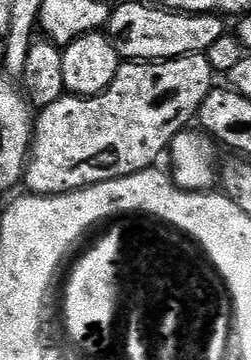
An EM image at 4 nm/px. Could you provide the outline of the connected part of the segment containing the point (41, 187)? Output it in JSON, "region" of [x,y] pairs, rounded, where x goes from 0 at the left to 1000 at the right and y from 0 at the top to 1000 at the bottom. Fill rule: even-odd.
{"region":[[[781,150],[773,156],[725,156],[685,167],[606,167],[598,172],[490,172],[466,194],[466,217],[394,267],[291,267],[251,264],[211,294],[167,303],[151,314],[139,342],[139,375],[124,392],[124,431],[108,450],[100,481],[104,531],[143,544],[239,544],[251,533],[303,533],[311,522],[351,522],[363,511],[398,511],[422,500],[462,500],[486,489],[522,489],[538,478],[578,478],[606,464],[602,456],[633,431],[661,425],[681,408],[681,386],[713,367],[749,353],[745,344],[781,331],[801,283],[841,258],[849,225],[865,206],[845,194],[841,175],[825,169],[821,153]]]}

